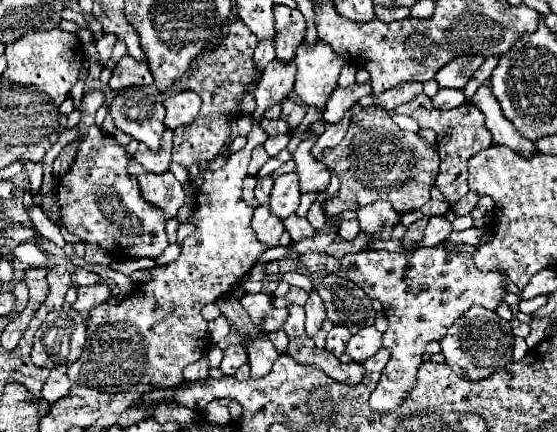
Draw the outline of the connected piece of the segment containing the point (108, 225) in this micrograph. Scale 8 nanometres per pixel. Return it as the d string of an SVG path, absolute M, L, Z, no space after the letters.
M90 91L84 95L82 99L82 117L78 123L78 151L74 157L74 163L70 165L70 169L58 179L58 203L60 203L60 217L64 227L68 229L68 233L78 235L82 241L86 243L96 243L104 249L108 249L110 253L116 255L124 255L124 257L158 257L166 247L166 219L162 217L162 211L154 205L150 205L148 201L142 199L136 177L132 179L132 175L128 175L126 167L128 167L128 155L126 149L122 145L118 145L118 141L110 135L104 135L100 131L100 127L94 125L94 113L98 111L100 105L104 105L104 93L102 91Z

